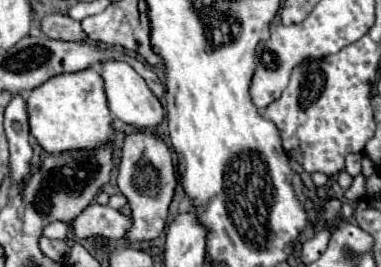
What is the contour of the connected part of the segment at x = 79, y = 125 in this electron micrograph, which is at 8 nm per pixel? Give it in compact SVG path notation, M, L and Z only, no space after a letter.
M91 65L78 73L62 73L32 89L28 95L30 133L46 153L62 153L68 149L94 149L114 135L112 113L106 103L100 66Z

